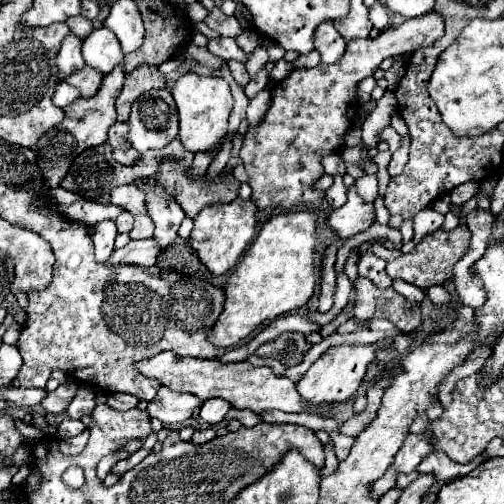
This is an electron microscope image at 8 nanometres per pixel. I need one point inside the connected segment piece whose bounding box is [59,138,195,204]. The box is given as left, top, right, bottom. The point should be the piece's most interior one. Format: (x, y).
(94, 172)

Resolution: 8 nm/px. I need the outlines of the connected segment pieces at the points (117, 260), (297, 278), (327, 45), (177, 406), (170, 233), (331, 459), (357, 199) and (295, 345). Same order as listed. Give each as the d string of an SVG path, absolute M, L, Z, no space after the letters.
M155 238L131 240L127 246L115 250L109 258L109 264L137 264L137 266L153 266L159 256L159 244Z
M287 212L267 220L245 252L239 266L225 284L225 308L215 322L211 342L217 348L231 348L245 340L265 320L297 310L309 302L319 274L313 264L317 246L317 214L315 212Z
M327 20L327 22L321 22L321 26L317 26L313 44L315 44L315 50L321 54L321 62L333 64L343 56L347 42L341 38L341 34L337 34L337 30L333 28L333 22Z
M161 386L147 410L151 418L161 420L165 426L177 426L189 420L197 406L201 406L201 400L195 394L173 392L167 386Z
M141 178L137 186L147 194L147 214L155 222L155 238L161 242L161 248L165 248L177 238L185 212L153 178Z
M329 440L329 442L323 446L323 450L325 450L325 464L323 464L321 472L323 472L323 476L327 476L327 474L335 471L339 460L335 458L335 444L333 444L333 440Z
M355 186L347 192L347 202L341 208L335 208L327 220L327 224L337 232L341 238L351 238L359 232L365 232L375 220L373 202L365 202Z
M291 332L291 334L285 334L285 342L283 342L283 352L277 354L281 358L281 362L285 366L295 366L303 360L303 354L309 350L311 346L305 342L303 334L299 332Z

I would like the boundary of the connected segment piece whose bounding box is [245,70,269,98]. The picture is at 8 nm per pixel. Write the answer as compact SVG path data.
M261 70L261 72L257 74L257 78L251 80L251 82L245 86L245 94L247 94L247 98L253 98L257 92L261 92L263 88L267 88L267 80L269 80L267 72Z

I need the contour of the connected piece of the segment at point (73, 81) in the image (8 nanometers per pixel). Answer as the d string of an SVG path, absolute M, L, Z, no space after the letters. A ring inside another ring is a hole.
M85 66L83 70L77 70L77 72L69 74L69 78L65 78L65 82L79 88L83 98L89 98L97 92L97 88L101 84L101 78L103 78L103 74L99 70L93 70L91 66Z

